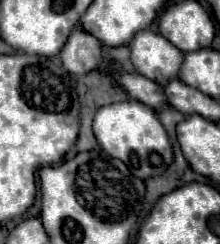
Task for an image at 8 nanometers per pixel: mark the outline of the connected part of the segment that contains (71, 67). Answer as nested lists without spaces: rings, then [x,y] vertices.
[[[74,29],[60,51],[62,65],[72,75],[86,75],[102,61],[102,45],[86,31]]]

